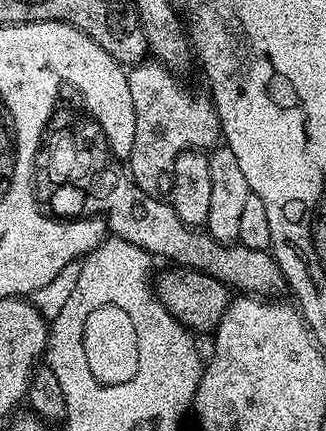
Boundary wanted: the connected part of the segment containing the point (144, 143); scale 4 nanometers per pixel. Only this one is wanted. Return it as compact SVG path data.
M141 61L128 71L128 84L130 85L130 98L134 101L134 149L130 149L130 157L126 167L132 170L131 182L136 190L144 197L152 196L163 200L172 193L172 170L174 161L185 149L212 149L221 142L220 118L216 112L211 98L207 94L191 95L177 76L157 61Z

